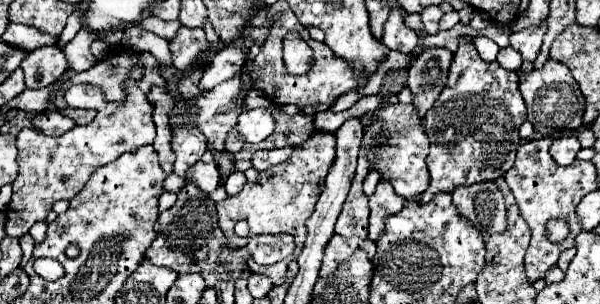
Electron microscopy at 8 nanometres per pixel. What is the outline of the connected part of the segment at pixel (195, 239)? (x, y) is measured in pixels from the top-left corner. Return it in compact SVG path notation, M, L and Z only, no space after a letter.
M188 182L180 192L178 200L172 208L160 212L156 224L156 240L146 250L146 258L156 266L168 266L178 274L198 272L204 276L208 288L216 288L222 280L234 282L240 272L246 268L246 258L252 254L250 246L240 250L230 250L226 246L224 232L218 226L216 202L210 200L204 190L200 190L194 182Z

